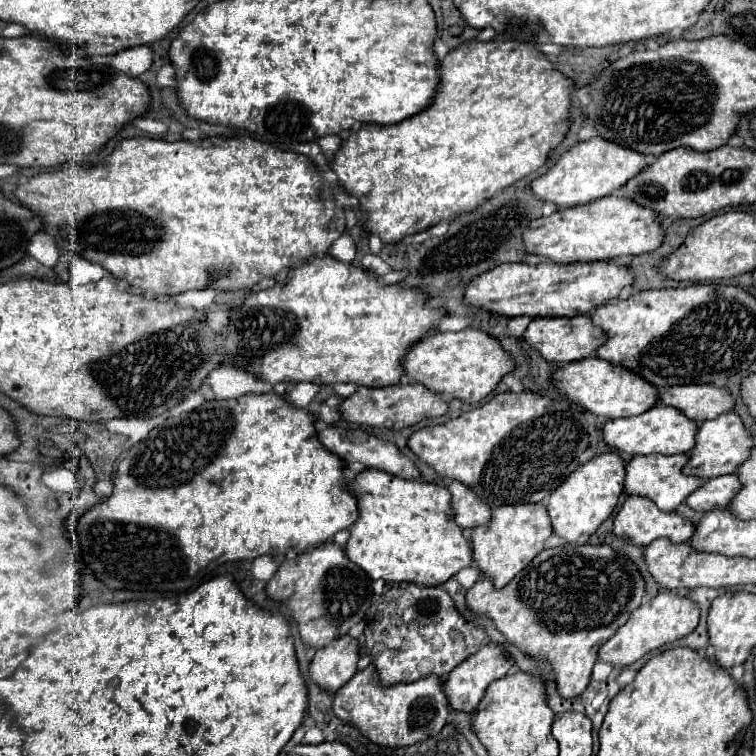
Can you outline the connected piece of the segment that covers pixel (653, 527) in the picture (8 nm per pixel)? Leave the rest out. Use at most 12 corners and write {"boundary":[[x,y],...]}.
{"boundary":[[628,497],[612,533],[638,547],[664,537],[686,543],[694,525],[662,513],[646,497]]}

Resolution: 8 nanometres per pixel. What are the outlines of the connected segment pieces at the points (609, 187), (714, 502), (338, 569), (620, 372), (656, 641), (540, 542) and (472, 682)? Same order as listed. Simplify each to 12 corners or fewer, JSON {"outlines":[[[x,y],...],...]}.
{"outlines":[[[602,137],[576,143],[530,183],[560,209],[618,191],[644,155]],[[734,473],[708,479],[686,497],[698,513],[726,509],[740,483]],[[336,543],[284,561],[266,595],[302,643],[360,623],[372,579]],[[598,357],[558,367],[552,385],[606,419],[656,405],[656,387]],[[660,593],[598,653],[616,669],[692,633],[700,611]],[[542,503],[502,505],[470,535],[472,561],[508,585],[552,535]],[[488,643],[444,679],[454,711],[474,713],[512,659]]]}

